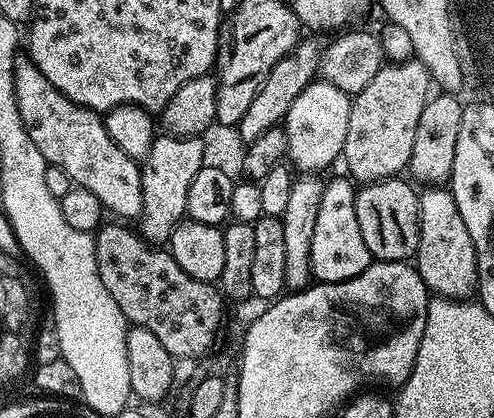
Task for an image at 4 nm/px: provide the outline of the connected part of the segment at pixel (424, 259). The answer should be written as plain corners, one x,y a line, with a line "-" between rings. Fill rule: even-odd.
427,189
419,197
419,247
413,256
414,266
423,278
428,292
439,297
466,300
476,290
477,261
473,237
461,221
457,201
447,189
-
427,191
427,192
426,192

